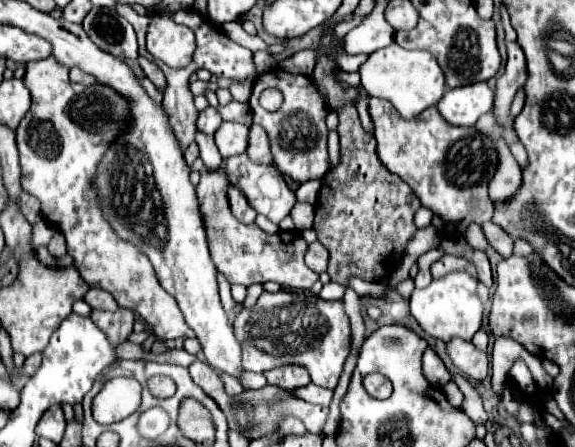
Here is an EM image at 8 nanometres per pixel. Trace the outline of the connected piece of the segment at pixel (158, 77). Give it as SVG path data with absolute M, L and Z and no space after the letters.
M139 56L139 64L141 64L143 72L147 74L147 78L149 78L149 80L153 80L153 84L165 86L165 76L163 76L163 72L159 70L159 66L157 66L157 64L153 64L153 62L145 60L143 56Z

